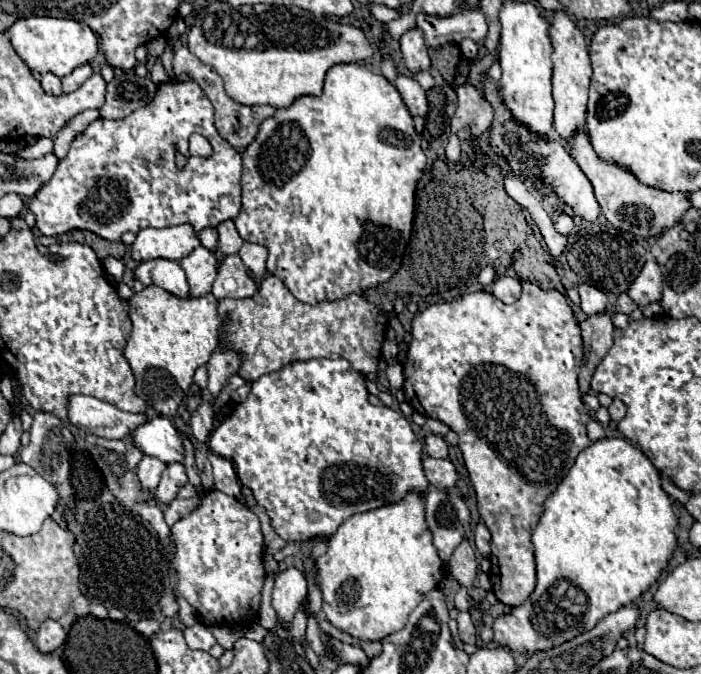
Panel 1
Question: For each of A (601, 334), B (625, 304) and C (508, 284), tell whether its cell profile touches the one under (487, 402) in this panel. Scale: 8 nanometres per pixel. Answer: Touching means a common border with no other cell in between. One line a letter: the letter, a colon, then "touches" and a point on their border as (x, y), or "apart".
A: touches (582, 359)
B: apart
C: touches (501, 300)

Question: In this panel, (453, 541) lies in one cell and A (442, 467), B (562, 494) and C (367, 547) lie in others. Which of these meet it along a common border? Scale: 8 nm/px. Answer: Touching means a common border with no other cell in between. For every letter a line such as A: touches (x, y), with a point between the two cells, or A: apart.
A: touches (436, 488)
B: apart
C: touches (431, 535)

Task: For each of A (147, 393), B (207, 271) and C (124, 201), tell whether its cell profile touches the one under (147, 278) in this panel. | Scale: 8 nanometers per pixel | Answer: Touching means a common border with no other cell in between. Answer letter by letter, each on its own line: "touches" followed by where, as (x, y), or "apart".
A: touches (167, 291)
B: touches (185, 278)
C: apart

